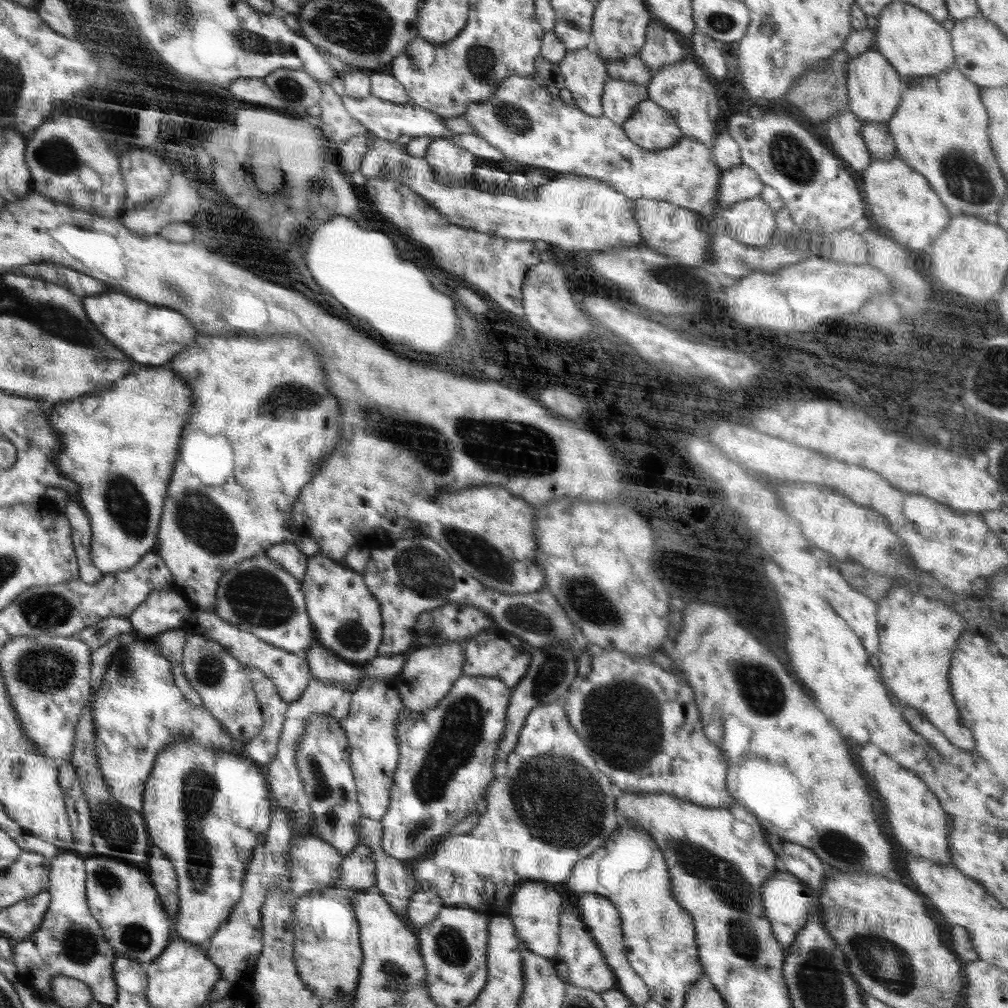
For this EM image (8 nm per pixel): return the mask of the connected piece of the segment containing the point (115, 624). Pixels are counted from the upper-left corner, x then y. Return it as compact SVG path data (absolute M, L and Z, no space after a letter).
M110 616L108 619L98 620L96 624L82 629L76 636L85 641L90 648L100 648L110 640L118 638L120 634L130 634L136 642L142 642L152 645L158 653L158 645L155 642L155 636L146 638L134 629L133 624L127 617Z

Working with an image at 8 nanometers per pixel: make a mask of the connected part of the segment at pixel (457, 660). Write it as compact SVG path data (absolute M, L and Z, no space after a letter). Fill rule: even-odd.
M466 640L454 641L454 643L442 643L436 646L418 648L408 659L402 672L395 679L397 682L400 700L404 707L410 711L422 713L436 706L452 685L461 677L464 666L464 646Z

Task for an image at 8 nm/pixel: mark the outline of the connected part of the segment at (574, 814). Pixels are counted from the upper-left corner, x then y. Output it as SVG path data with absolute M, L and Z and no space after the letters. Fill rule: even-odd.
M562 703L542 704L530 710L518 743L488 787L479 823L466 834L446 838L440 846L436 845L438 850L430 858L414 866L416 891L430 886L438 892L444 906L469 907L490 920L520 884L566 882L576 863L602 848L603 843L614 836L621 824L616 814L616 798L622 791L597 770L596 760L570 726Z

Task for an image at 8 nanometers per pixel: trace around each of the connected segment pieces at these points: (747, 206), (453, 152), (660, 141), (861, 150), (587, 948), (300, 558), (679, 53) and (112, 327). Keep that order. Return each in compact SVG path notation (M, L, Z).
M760 196L740 200L730 208L721 208L726 231L739 243L752 248L768 248L776 232L775 213Z
M435 137L434 142L430 142L423 159L432 167L435 182L438 181L440 184L450 187L478 185L474 174L474 170L477 167L476 157L468 150L460 148L454 142L450 142L447 138Z
M650 99L637 104L621 127L634 144L646 150L670 148L683 137L670 112Z
M847 109L830 116L826 123L833 152L852 170L863 173L872 159L862 136L863 122Z
M570 896L564 899L563 914L560 918L559 948L553 961L557 976L561 978L565 986L572 985L587 988L596 992L606 992L617 988L617 979L609 968L604 955L598 949L588 928L580 920L580 905L578 896Z
M284 541L265 550L267 558L302 583L309 566L309 557L294 542Z
M650 23L647 26L646 40L638 56L651 71L682 62L689 55L689 51L665 25Z
M121 290L84 297L85 311L102 335L139 364L166 365L178 352L185 350L200 332L181 312L150 304Z

